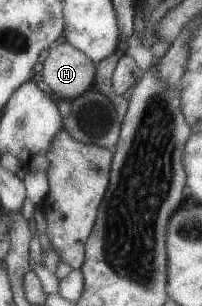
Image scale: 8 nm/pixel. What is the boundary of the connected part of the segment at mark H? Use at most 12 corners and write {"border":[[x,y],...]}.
{"border":[[68,43],[53,44],[41,64],[56,99],[94,86],[95,65]]}

